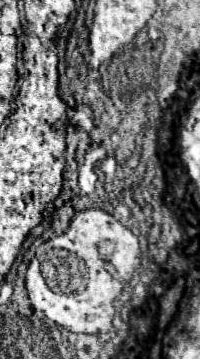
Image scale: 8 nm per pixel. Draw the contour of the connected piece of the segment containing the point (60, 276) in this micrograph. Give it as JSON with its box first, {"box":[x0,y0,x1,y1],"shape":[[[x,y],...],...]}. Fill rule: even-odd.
{"box":[27,209,141,333],"shape":[[[87,209],[73,217],[69,231],[65,235],[53,237],[47,243],[43,243],[35,259],[31,261],[27,269],[27,293],[31,299],[31,305],[57,325],[73,331],[73,333],[109,333],[113,329],[113,313],[115,313],[115,299],[119,293],[127,287],[133,273],[141,265],[141,245],[139,239],[121,225],[113,215],[101,211],[101,209]]]}

